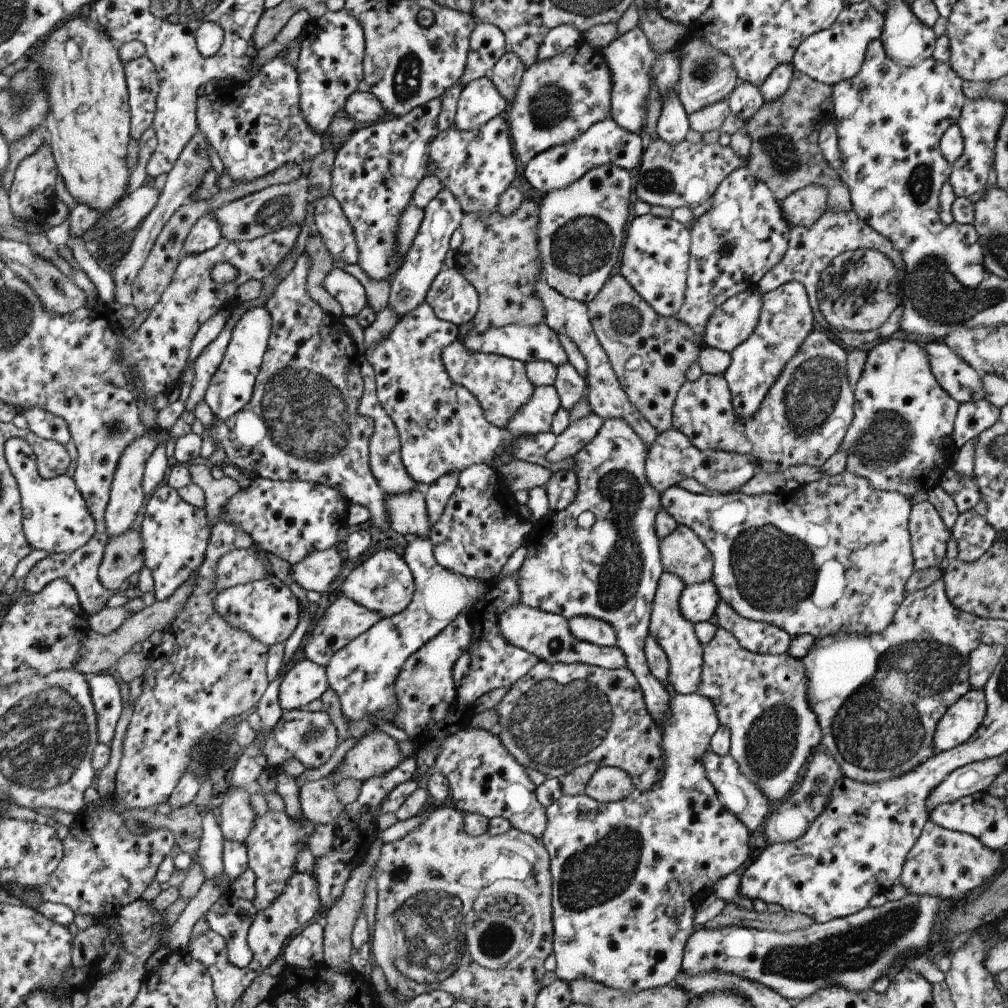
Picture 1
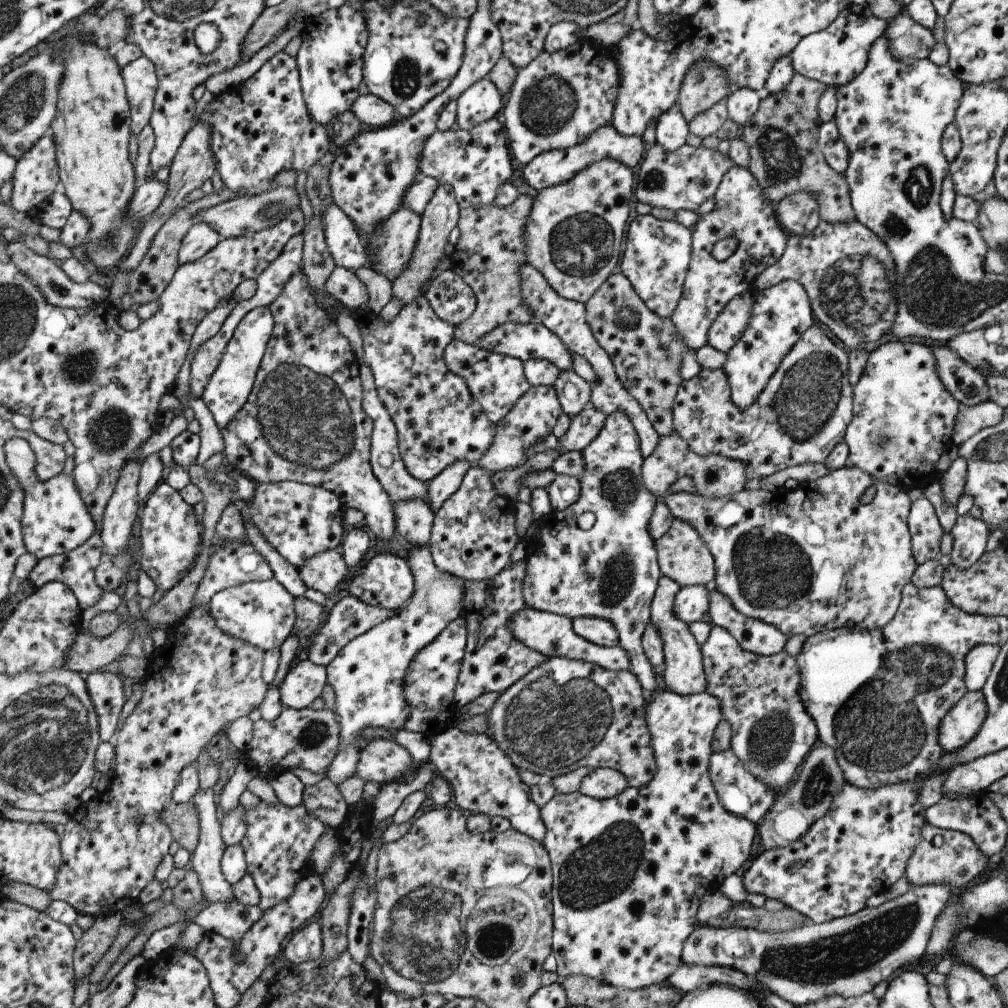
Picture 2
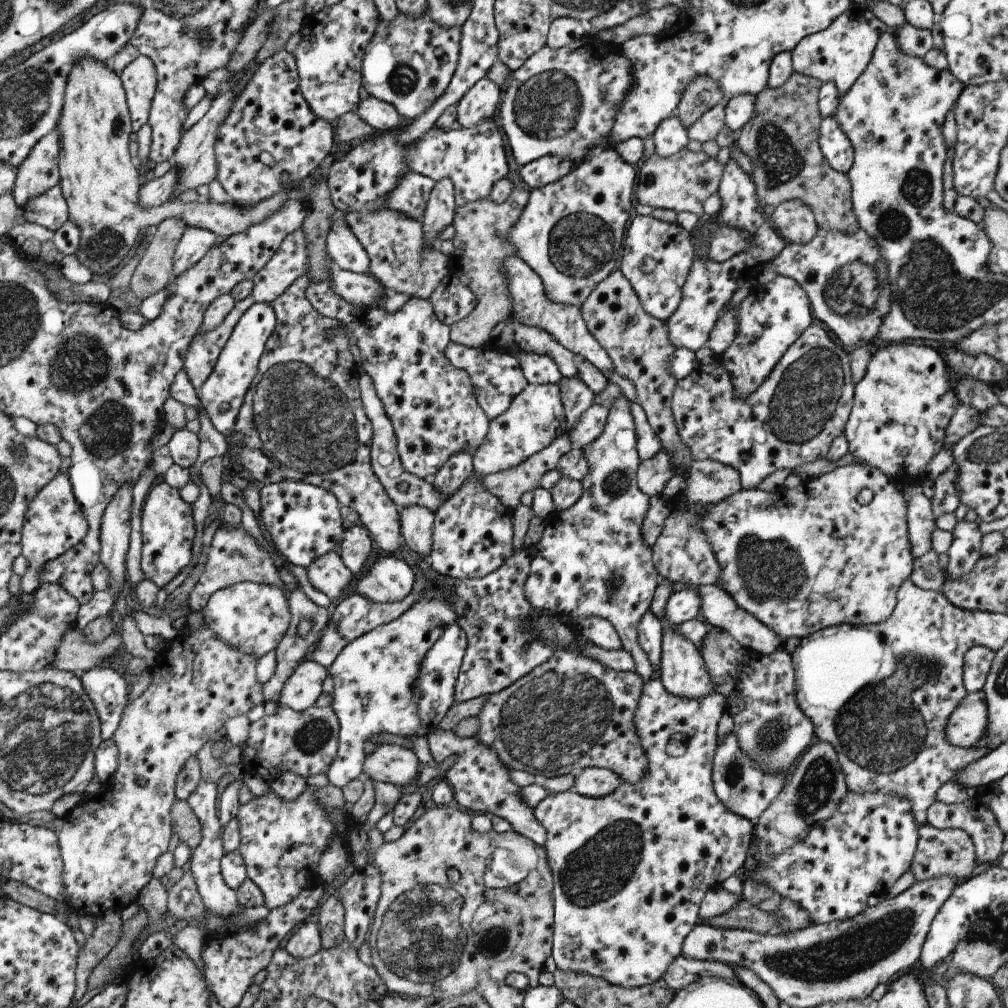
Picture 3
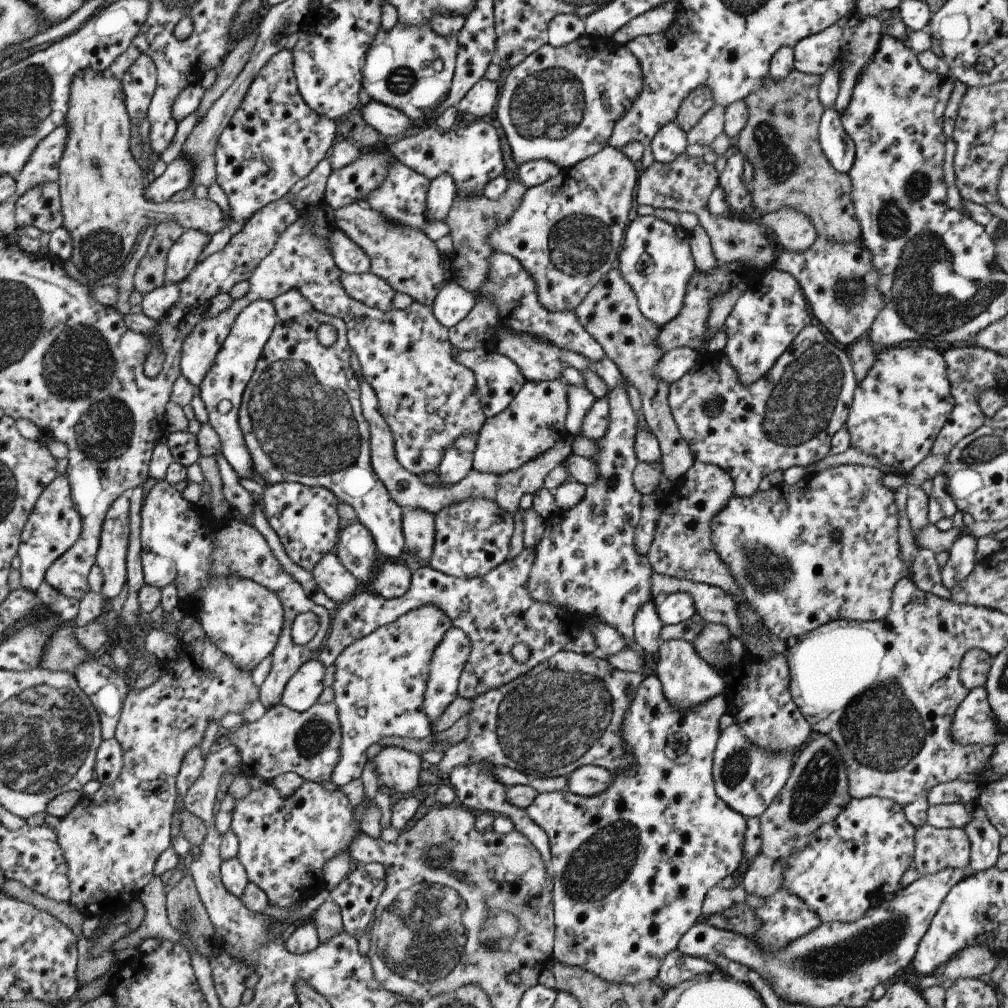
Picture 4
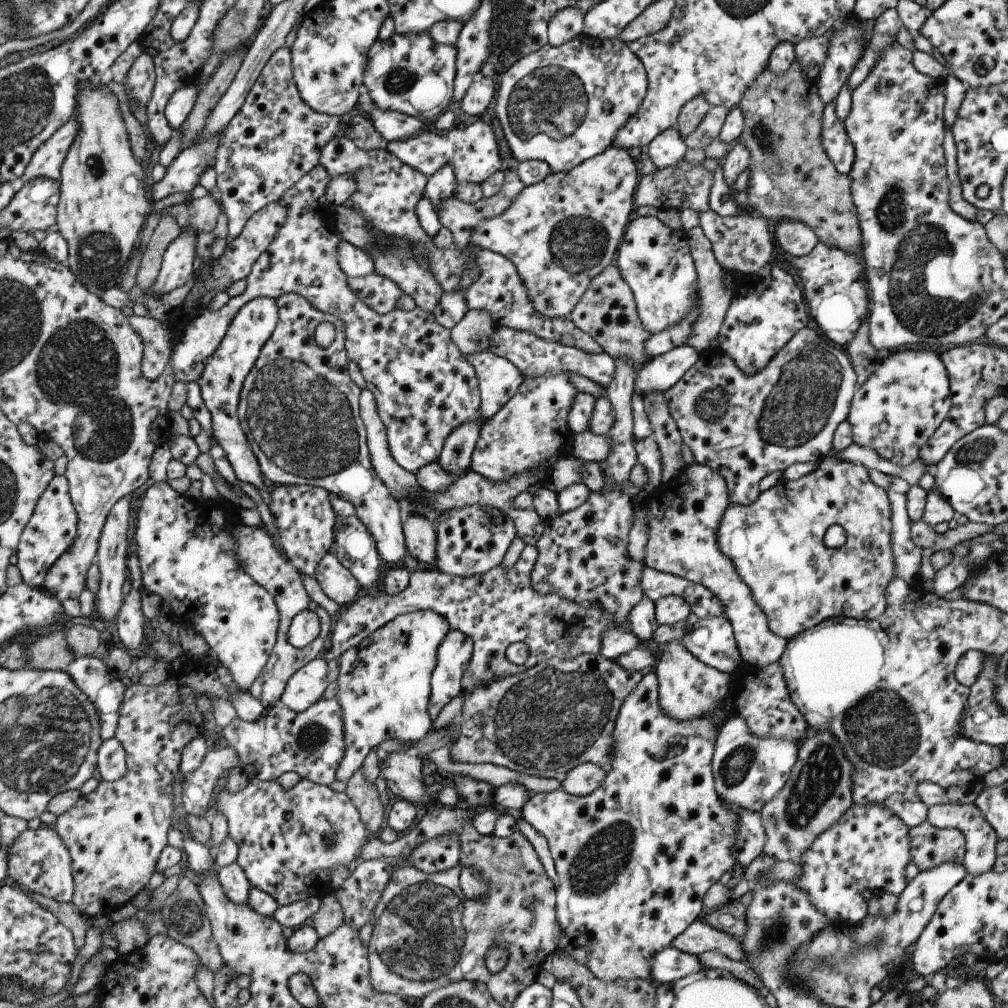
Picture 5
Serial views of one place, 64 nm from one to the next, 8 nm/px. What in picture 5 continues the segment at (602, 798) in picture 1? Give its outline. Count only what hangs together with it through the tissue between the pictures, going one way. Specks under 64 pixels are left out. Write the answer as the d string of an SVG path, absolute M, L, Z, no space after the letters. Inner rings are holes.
M589 762L582 763L565 774L559 789L569 795L586 796L601 784L603 776L605 776L604 767Z

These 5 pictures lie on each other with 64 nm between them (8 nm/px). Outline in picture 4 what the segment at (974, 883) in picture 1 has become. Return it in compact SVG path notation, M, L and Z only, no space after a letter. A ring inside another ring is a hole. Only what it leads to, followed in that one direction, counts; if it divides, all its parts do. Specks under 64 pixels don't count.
M928 823L914 829L912 868L917 877L943 868L959 868L967 872L969 842L963 830L957 827L937 829Z

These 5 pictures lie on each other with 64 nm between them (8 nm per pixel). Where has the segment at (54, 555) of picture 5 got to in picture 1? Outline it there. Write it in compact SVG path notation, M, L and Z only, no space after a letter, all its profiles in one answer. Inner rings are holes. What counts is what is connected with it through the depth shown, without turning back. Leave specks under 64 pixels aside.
M17 437L3 444L3 452L13 479L17 483L17 490L20 492L22 531L32 550L46 550L49 554L68 553L83 546L93 536L94 520L73 479L66 475L40 477L30 446Z

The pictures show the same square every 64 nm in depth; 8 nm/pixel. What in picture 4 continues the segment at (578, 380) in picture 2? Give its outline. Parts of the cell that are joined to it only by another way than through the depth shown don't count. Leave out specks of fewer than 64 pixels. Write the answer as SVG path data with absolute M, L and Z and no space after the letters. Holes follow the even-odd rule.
M567 385L567 413L564 426L571 438L579 434L581 420L589 412L595 400L585 386Z

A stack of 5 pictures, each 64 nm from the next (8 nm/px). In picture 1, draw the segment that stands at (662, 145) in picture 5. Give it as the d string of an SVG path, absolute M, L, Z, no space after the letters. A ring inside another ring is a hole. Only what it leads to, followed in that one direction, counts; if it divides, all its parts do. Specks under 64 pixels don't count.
M671 90L662 100L654 132L659 139L675 144L685 138L688 128L688 116L679 102L676 91Z

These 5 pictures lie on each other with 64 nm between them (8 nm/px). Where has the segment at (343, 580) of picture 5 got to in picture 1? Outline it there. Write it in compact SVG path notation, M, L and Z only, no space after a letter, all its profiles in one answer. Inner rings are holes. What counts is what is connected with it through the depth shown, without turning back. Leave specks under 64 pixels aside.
M335 546L322 551L311 551L301 561L290 565L290 577L305 592L315 590L323 593L339 574L343 561L342 553Z

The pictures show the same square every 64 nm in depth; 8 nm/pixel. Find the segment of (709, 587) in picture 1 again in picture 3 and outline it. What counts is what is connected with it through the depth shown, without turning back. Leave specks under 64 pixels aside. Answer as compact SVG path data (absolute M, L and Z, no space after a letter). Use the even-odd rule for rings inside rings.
M695 590L672 591L663 606L663 618L672 625L694 619L699 614L699 596Z

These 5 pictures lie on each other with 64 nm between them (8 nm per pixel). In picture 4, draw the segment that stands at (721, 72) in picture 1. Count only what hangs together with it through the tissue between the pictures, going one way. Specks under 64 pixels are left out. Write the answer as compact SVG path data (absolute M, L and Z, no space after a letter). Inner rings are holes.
M705 87L695 88L693 92L689 92L689 96L679 106L674 122L683 133L687 133L699 122L701 116L713 106L709 89Z

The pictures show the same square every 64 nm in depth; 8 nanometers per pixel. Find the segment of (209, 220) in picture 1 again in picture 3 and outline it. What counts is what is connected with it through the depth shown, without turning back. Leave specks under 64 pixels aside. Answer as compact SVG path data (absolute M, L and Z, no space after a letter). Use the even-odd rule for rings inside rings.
M187 227L173 252L171 278L181 276L194 266L213 246L217 236L203 228Z

